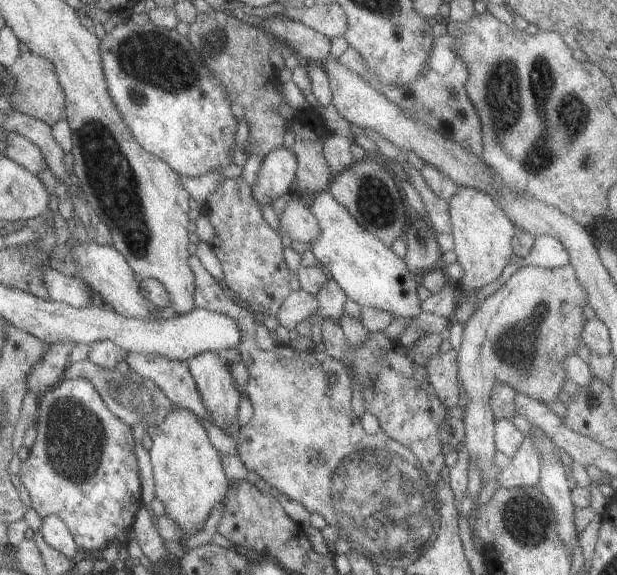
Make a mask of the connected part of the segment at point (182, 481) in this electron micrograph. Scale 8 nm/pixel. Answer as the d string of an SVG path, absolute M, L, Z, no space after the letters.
M172 405L162 423L152 425L148 421L146 431L152 441L148 457L152 463L154 497L164 505L166 515L182 527L182 539L186 539L196 533L206 523L210 511L224 501L230 481L222 469L222 455L208 441L200 419L184 407Z

